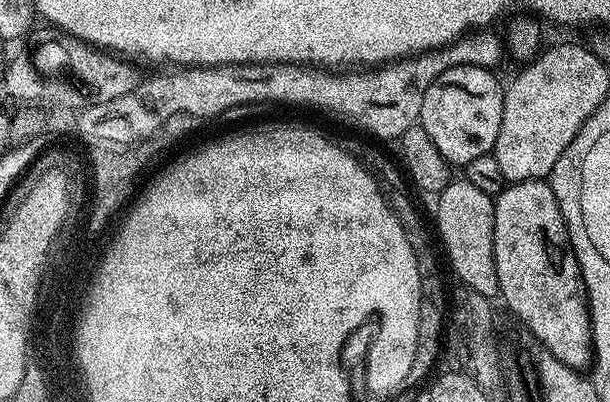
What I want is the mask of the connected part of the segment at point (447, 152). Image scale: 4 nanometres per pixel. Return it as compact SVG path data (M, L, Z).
M457 66L445 70L425 90L425 102L421 102L419 123L425 134L433 138L433 146L453 166L466 166L473 158L494 153L497 130L501 130L504 85L499 85L496 73L490 68Z

